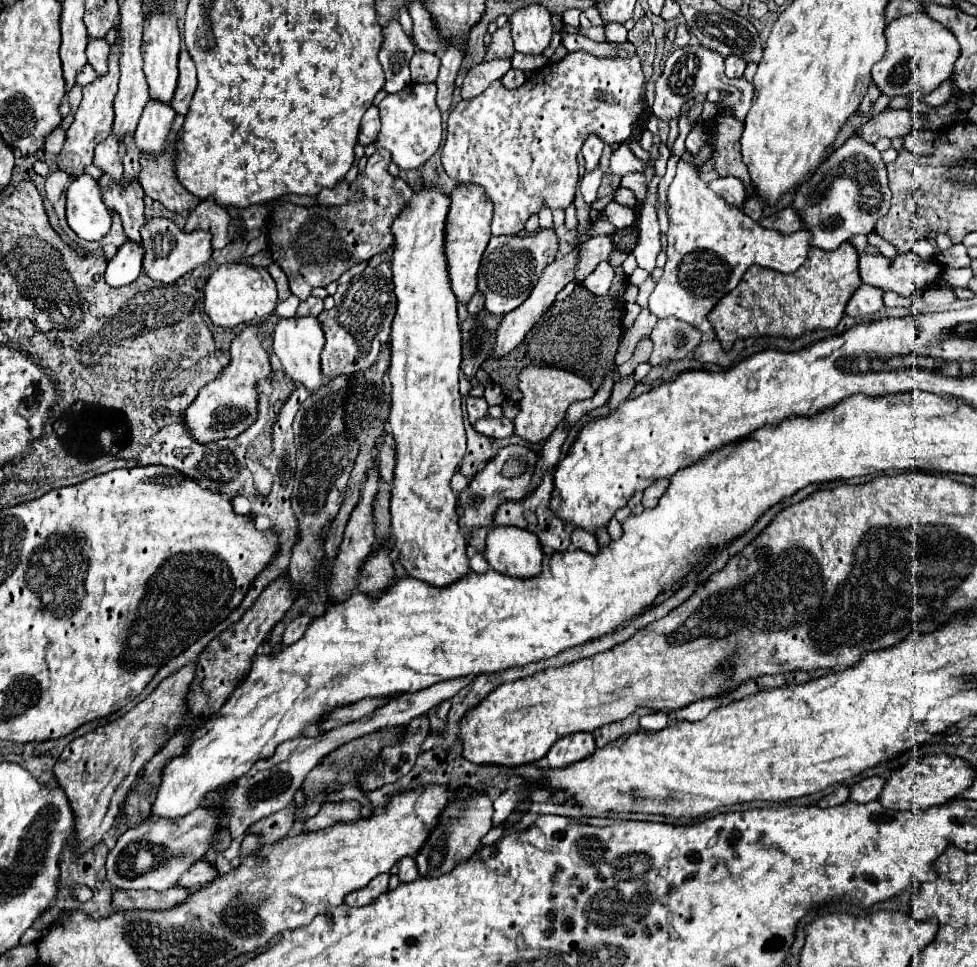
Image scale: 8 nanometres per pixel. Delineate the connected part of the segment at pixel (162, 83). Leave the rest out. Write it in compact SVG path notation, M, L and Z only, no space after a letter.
M155 7L149 15L147 15L147 23L145 23L145 33L143 33L143 59L145 59L145 75L147 75L147 83L149 83L149 93L151 99L169 103L175 87L177 87L177 55L179 55L179 29L177 29L177 15L173 11L165 11Z

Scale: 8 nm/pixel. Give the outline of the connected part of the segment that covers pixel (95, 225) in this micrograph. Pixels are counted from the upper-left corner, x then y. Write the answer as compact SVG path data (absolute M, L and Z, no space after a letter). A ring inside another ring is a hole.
M81 175L67 189L67 223L85 241L99 241L109 233L113 211L103 203L99 183Z

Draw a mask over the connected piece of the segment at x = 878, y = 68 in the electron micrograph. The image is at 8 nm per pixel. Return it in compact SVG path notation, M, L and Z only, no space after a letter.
M915 11L893 19L885 27L885 37L887 37L885 55L871 69L871 77L875 85L881 89L881 93L889 97L897 95L923 97L937 89L939 83L951 77L953 65L959 57L959 43L949 29L931 19L925 11Z

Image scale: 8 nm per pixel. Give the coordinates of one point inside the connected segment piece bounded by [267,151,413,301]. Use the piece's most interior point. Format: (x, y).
(314, 246)

